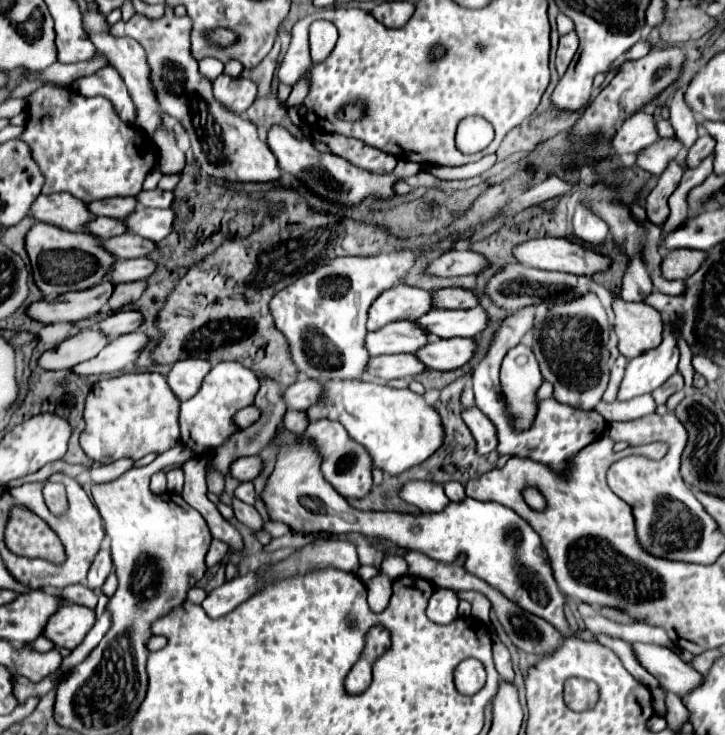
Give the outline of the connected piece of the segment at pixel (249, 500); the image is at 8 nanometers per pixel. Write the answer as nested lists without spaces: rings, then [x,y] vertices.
[[[242,482],[238,488],[236,488],[236,498],[240,498],[242,502],[246,504],[254,504],[256,500],[256,494],[254,494],[254,484],[252,482]]]

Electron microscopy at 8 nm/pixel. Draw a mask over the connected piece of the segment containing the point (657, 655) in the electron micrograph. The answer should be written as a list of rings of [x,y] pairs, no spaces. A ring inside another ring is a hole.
[[[634,644],[634,650],[636,650],[640,664],[652,676],[658,678],[660,686],[666,692],[676,694],[680,700],[704,682],[704,676],[696,672],[690,664],[682,662],[672,648],[664,648],[656,644],[654,646],[652,644]]]

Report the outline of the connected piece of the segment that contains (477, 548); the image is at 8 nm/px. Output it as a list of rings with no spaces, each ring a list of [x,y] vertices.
[[[282,432],[280,436],[280,454],[278,454],[278,462],[275,464],[276,476],[280,476],[280,504],[286,508],[286,524],[294,530],[294,532],[328,532],[332,536],[336,534],[344,534],[344,532],[362,532],[366,536],[374,536],[374,538],[386,538],[392,544],[406,548],[406,550],[418,550],[424,552],[426,556],[440,560],[440,562],[454,562],[458,554],[466,554],[466,570],[476,574],[478,578],[486,580],[488,584],[492,584],[496,590],[500,590],[506,598],[514,600],[516,604],[520,604],[524,610],[548,620],[556,630],[564,632],[564,636],[576,634],[568,630],[566,618],[564,618],[564,596],[556,586],[556,580],[552,576],[550,564],[548,564],[548,556],[546,550],[540,546],[540,536],[520,518],[516,516],[514,510],[496,504],[496,502],[478,502],[474,498],[466,498],[464,502],[450,502],[442,512],[436,514],[398,514],[398,512],[360,512],[354,510],[330,484],[326,484],[326,480],[322,478],[320,472],[320,454],[316,452],[316,448],[304,440],[298,440],[296,434],[292,432]]]

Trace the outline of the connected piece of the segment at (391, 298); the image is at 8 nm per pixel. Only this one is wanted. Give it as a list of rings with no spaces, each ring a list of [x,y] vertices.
[[[398,284],[386,292],[382,292],[368,312],[368,330],[378,330],[384,324],[396,320],[416,320],[418,316],[432,310],[432,298],[428,290],[420,290],[414,286]]]

